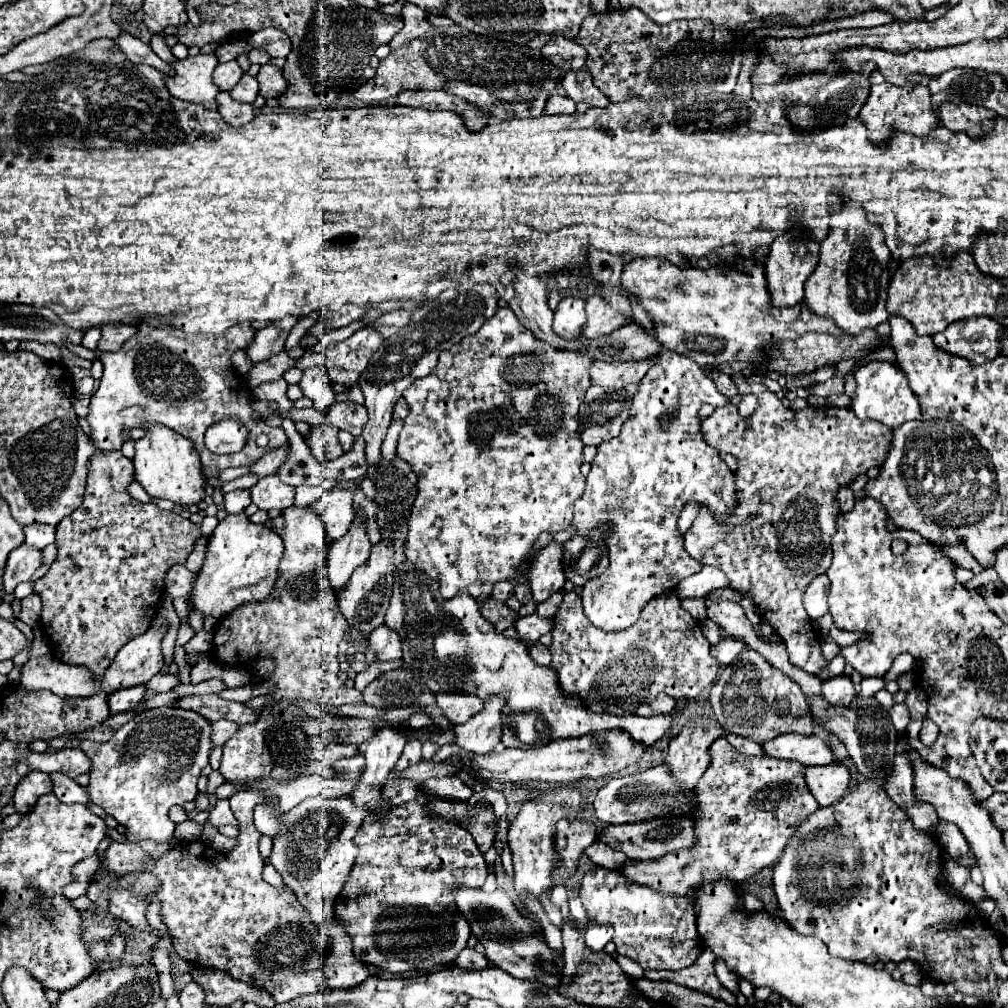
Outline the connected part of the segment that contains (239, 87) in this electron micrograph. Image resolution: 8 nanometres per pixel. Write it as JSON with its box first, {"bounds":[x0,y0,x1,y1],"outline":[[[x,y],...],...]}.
{"bounds":[229,74,259,104],"outline":[[[243,74],[241,80],[229,90],[229,94],[231,94],[231,98],[237,100],[237,102],[253,104],[253,100],[255,100],[257,94],[259,94],[259,84],[257,84],[257,80],[255,80],[253,76]]]}

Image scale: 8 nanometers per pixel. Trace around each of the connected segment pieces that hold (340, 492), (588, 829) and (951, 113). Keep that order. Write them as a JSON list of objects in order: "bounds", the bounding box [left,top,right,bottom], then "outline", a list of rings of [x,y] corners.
[{"bounds":[313,488,355,540],"outline":[[[333,488],[325,492],[323,498],[319,498],[313,508],[323,516],[329,538],[337,540],[343,534],[347,534],[347,526],[351,524],[351,518],[355,516],[353,510],[353,492],[345,488]]]},{"bounds":[555,818,597,884],"outline":[[[563,818],[557,824],[555,846],[559,850],[559,870],[555,870],[557,884],[563,884],[567,878],[573,878],[579,866],[579,856],[583,850],[597,840],[597,828],[593,822],[575,822]]]},{"bounds":[941,104,997,138],"outline":[[[943,104],[941,106],[941,122],[945,128],[953,132],[965,132],[971,138],[983,138],[983,134],[991,132],[995,126],[997,114],[991,114],[991,110],[983,106],[971,106],[971,104]]]}]

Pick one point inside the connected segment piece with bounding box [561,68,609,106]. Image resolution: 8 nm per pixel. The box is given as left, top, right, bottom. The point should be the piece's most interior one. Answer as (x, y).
(579, 87)

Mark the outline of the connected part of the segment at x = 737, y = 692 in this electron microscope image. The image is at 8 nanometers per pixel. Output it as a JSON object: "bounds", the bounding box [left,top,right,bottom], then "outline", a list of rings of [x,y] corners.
{"bounds":[711,648,813,744],"outline":[[[749,648],[743,650],[735,662],[725,666],[717,682],[711,686],[711,706],[715,710],[717,722],[727,732],[739,734],[759,744],[763,744],[767,738],[777,738],[779,734],[787,732],[813,732],[813,718],[799,686],[781,670],[769,666],[759,652]]]}

